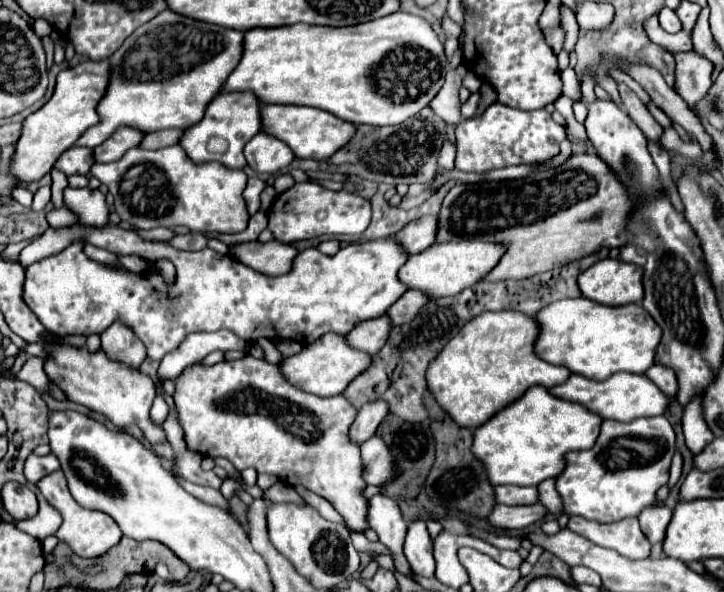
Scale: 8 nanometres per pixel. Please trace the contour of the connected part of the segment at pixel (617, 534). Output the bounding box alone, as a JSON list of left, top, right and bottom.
[568,516,650,560]

